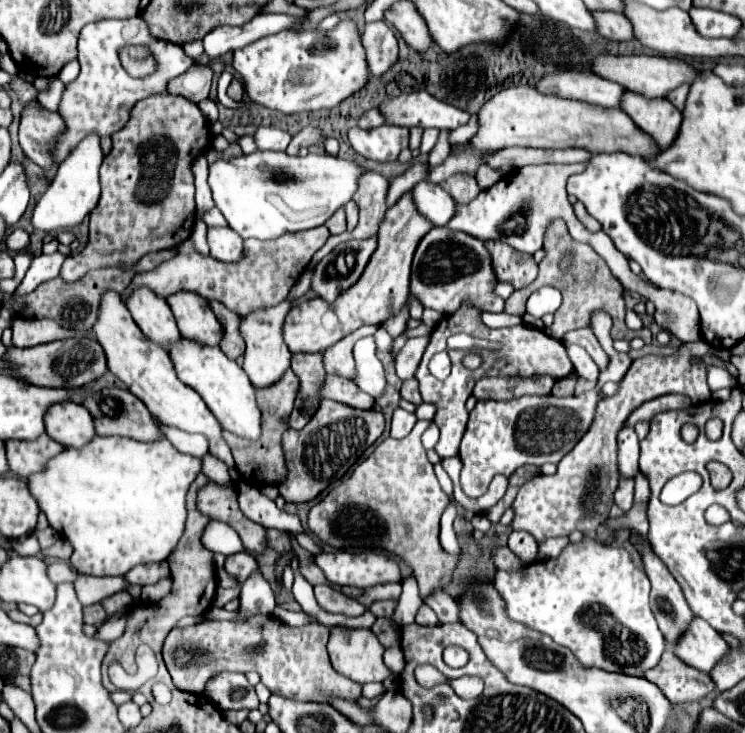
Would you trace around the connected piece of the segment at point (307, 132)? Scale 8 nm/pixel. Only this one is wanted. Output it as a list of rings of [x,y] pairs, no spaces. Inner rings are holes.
[[[304,128],[298,136],[292,138],[292,144],[289,144],[288,150],[285,150],[285,152],[286,154],[295,156],[298,154],[300,148],[308,148],[314,142],[318,142],[318,140],[324,140],[322,134],[320,134],[320,130],[316,130],[316,128]]]

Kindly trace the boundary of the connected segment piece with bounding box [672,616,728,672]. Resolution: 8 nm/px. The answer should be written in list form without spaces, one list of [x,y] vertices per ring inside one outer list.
[[[694,616],[694,620],[676,640],[672,652],[686,664],[710,672],[712,666],[728,652],[728,644],[712,626]]]

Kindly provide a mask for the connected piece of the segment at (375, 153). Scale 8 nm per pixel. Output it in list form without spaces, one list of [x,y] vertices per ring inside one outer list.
[[[382,124],[372,130],[352,128],[348,142],[356,154],[374,162],[396,162],[398,154],[408,148],[408,128]]]

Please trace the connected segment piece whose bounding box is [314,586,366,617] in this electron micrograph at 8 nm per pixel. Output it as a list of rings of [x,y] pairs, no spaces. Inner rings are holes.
[[[314,586],[314,594],[316,600],[322,608],[326,608],[328,612],[344,614],[350,617],[360,616],[366,612],[366,606],[344,596],[342,592],[332,590],[330,586]]]

